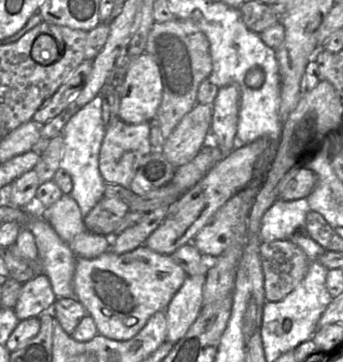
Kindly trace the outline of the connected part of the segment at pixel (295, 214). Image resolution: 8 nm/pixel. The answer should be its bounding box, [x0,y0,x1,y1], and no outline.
[260,198,311,243]

